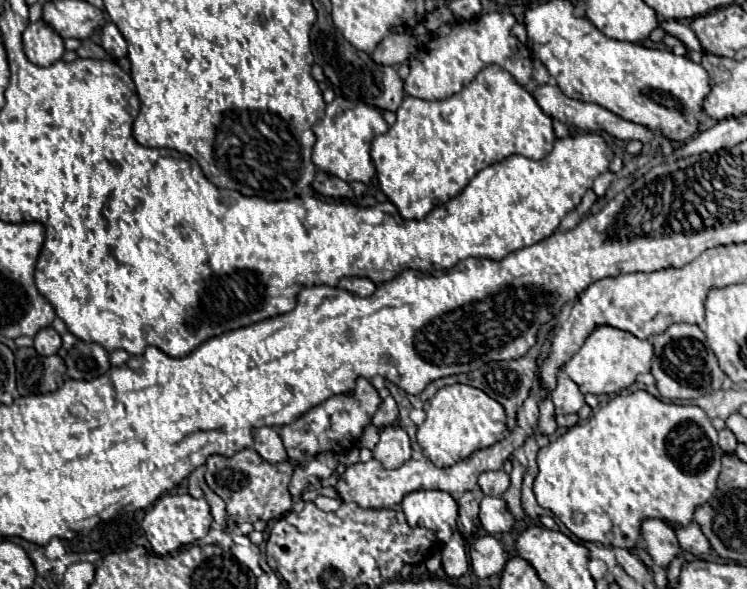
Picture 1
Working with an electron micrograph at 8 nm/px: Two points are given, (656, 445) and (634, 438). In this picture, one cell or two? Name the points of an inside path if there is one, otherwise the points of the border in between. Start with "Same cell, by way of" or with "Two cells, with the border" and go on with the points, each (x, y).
Same cell, by way of (655, 452), (649, 447)

